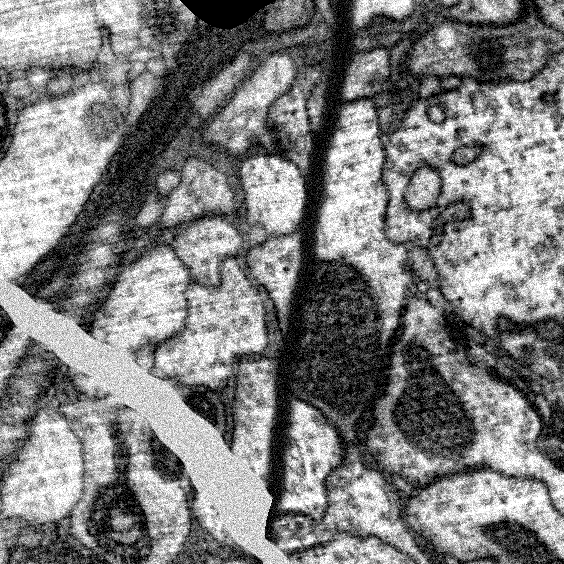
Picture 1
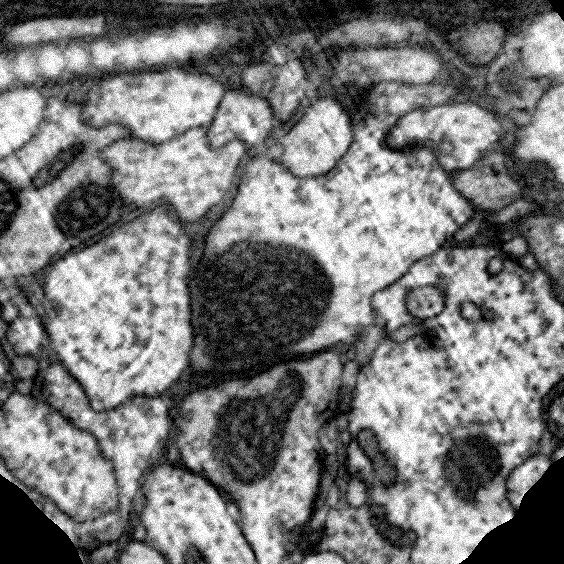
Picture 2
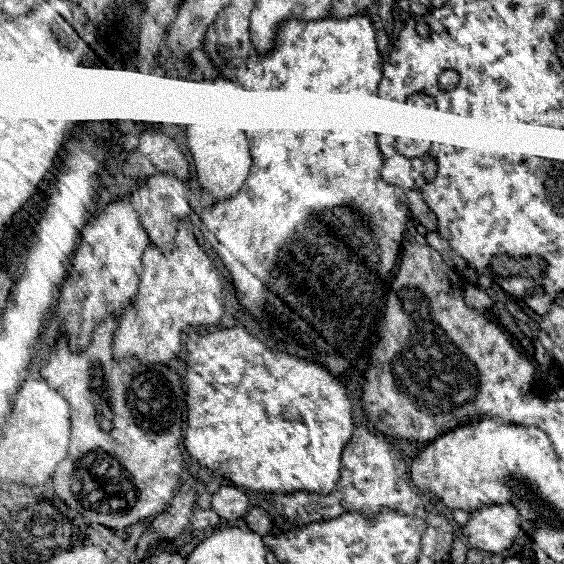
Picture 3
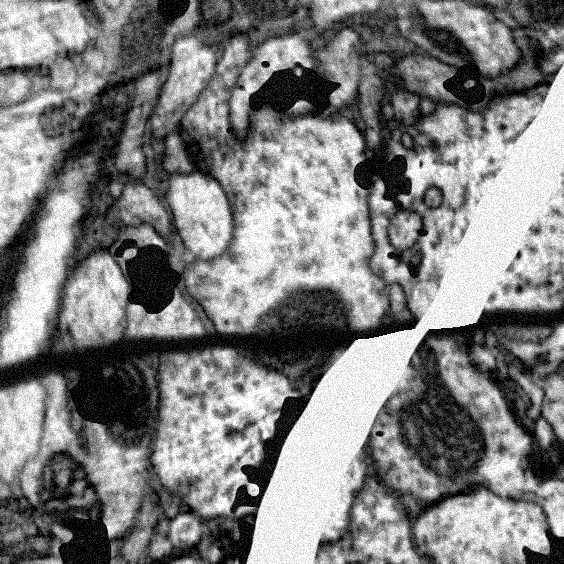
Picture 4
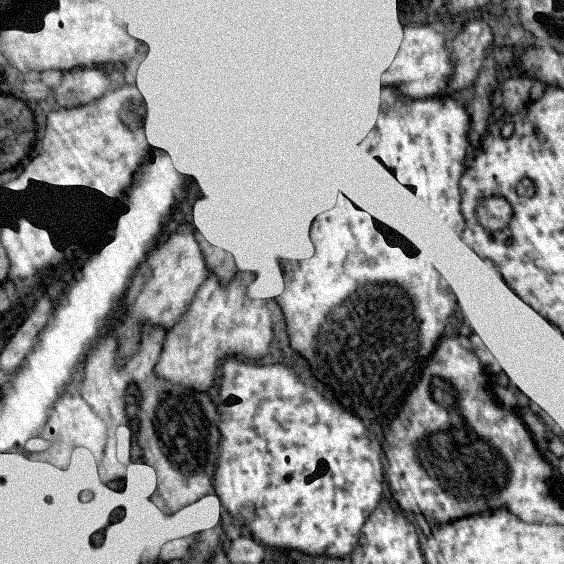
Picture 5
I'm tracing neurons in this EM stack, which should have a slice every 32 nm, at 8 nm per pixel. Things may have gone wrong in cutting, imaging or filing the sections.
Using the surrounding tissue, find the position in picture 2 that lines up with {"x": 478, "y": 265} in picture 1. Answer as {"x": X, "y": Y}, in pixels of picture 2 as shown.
{"x": 398, "y": 384}

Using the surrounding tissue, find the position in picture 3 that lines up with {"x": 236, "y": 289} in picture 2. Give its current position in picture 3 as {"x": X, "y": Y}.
{"x": 302, "y": 304}

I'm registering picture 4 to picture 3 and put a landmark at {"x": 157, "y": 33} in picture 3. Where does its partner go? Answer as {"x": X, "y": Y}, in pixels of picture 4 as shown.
{"x": 140, "y": 118}

